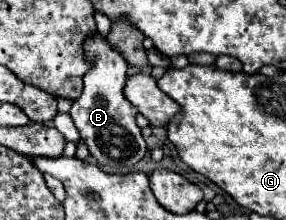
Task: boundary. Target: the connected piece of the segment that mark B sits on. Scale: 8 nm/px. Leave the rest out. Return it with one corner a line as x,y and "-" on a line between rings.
99,34
91,36
85,42
85,52
93,64
93,68
83,76
83,94
73,102
69,114
83,138
83,142
89,146
91,156
109,172
131,172
133,166
145,156
147,148
145,148
145,140
141,136
141,128
135,124
135,116
137,116
137,108
133,104
129,104
129,100
123,94
125,88
125,80
127,80
127,66
125,60
121,60
121,56
117,56
117,52
113,52
113,48
109,48
109,42
105,38
101,38

